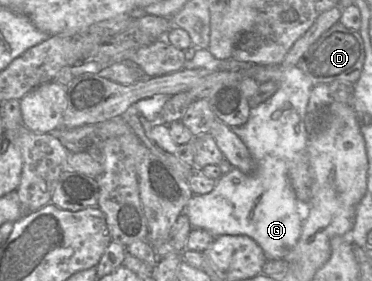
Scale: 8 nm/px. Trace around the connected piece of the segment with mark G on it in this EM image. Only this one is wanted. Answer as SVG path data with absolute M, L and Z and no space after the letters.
M253 65L251 78L259 84L268 81L276 81L279 84L276 93L265 102L251 108L249 118L244 125L230 127L249 149L256 162L256 170L252 174L245 174L234 168L227 175L222 175L210 193L193 195L183 213L188 216L193 229L204 229L214 237L246 235L262 248L267 261L280 260L284 259L297 244L301 235L302 224L307 218L308 204L297 199L288 173L291 162L307 148L308 131L305 125L305 116L314 85L298 66Z

